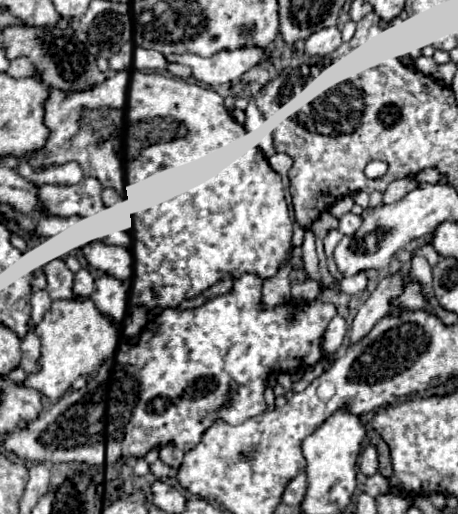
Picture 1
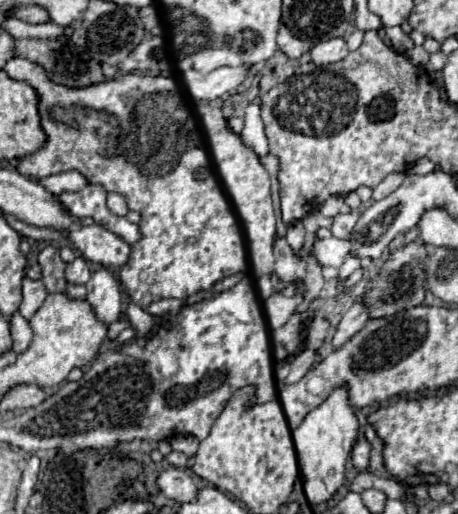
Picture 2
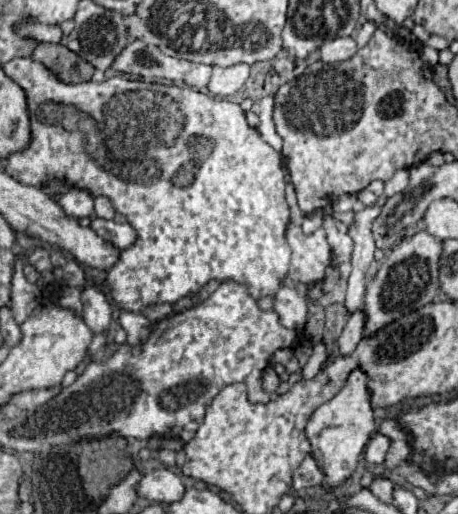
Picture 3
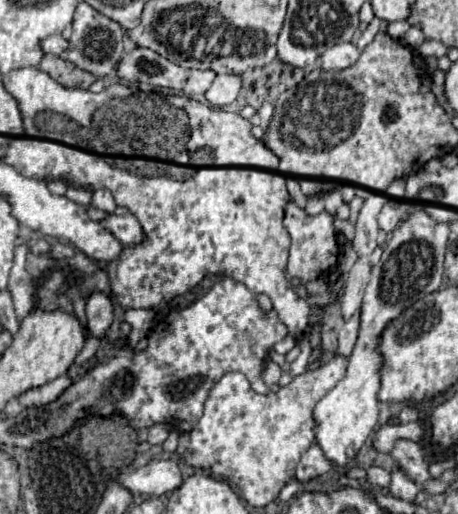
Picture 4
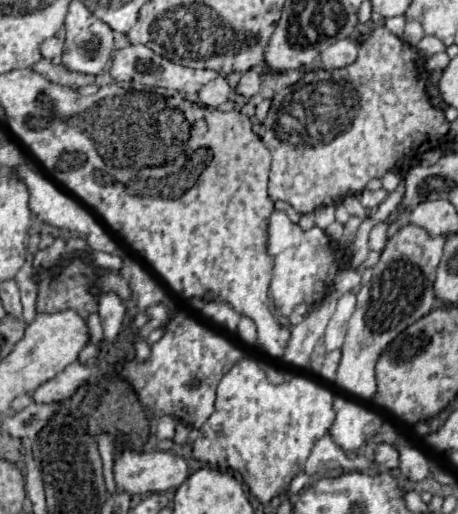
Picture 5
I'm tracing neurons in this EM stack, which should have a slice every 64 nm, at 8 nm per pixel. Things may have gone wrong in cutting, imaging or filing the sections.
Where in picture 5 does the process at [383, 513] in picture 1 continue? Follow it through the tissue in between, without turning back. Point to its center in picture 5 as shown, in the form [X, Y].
[387, 456]

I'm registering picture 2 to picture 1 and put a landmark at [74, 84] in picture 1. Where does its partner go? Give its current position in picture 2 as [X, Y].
[74, 89]

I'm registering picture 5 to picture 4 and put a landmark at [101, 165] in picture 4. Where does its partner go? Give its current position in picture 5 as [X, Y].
[90, 186]

